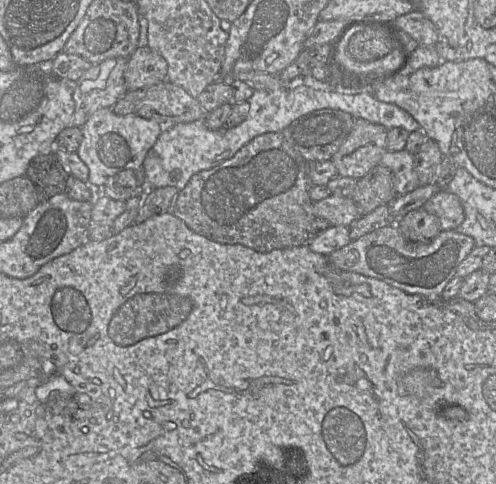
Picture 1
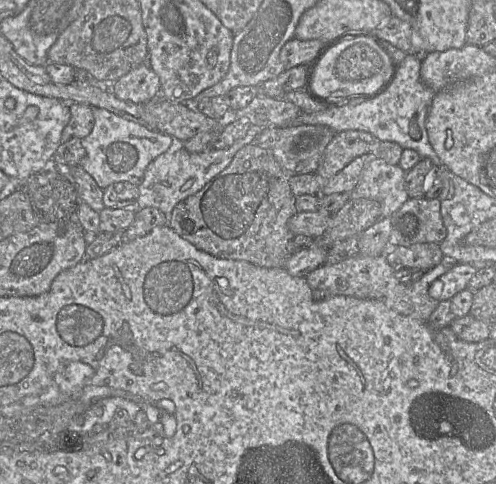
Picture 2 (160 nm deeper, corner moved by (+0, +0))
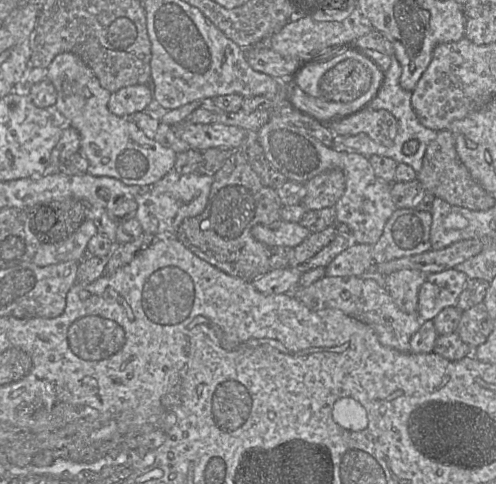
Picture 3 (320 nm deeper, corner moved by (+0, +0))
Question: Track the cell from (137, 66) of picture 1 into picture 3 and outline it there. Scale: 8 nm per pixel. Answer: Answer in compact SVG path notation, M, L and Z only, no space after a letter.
M148 84L127 86L111 93L108 108L113 114L130 118L137 112L143 112L153 99Z

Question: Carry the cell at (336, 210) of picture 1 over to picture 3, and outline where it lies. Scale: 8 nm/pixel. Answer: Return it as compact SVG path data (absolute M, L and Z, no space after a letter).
M278 220L270 224L253 226L251 235L270 248L280 246L294 248L310 235L310 231L301 226L300 223Z

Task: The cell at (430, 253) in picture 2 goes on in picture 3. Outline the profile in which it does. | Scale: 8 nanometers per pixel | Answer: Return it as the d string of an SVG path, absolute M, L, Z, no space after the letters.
M413 269L393 272L385 277L386 289L397 307L405 313L418 309L418 292L428 274Z

